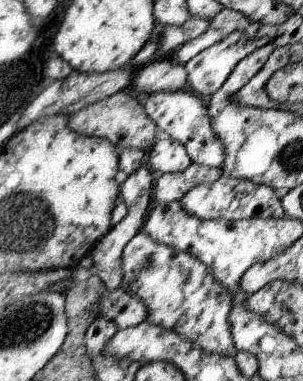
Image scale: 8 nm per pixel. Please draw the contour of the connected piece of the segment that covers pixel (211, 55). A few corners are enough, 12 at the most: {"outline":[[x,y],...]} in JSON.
{"outline":[[232,31],[184,64],[188,89],[211,99],[244,57],[271,40]]}

